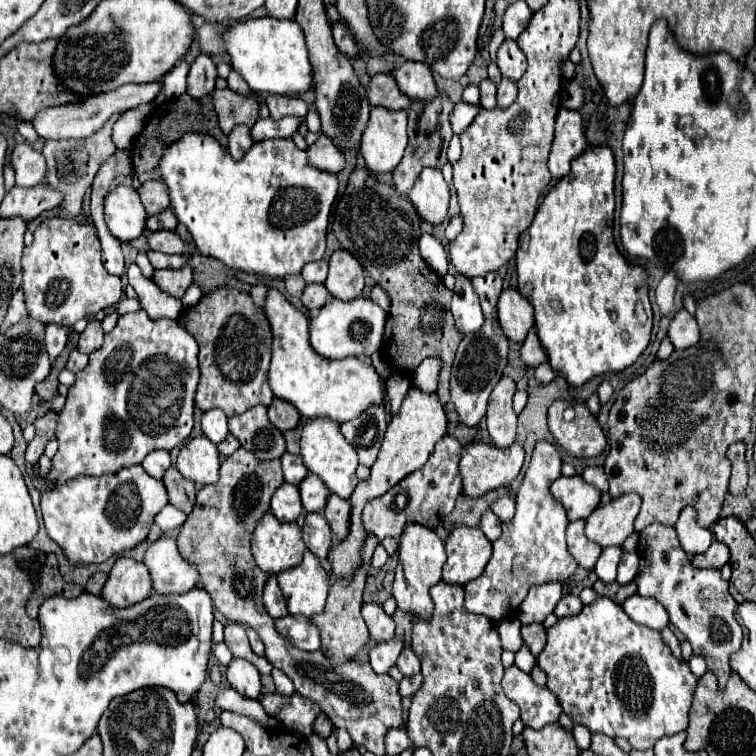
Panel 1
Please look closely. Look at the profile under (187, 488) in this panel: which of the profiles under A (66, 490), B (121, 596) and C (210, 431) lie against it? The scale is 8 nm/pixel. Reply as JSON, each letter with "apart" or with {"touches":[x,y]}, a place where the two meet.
{"A":{"touches":[165,490]},"B":"apart","C":"apart"}

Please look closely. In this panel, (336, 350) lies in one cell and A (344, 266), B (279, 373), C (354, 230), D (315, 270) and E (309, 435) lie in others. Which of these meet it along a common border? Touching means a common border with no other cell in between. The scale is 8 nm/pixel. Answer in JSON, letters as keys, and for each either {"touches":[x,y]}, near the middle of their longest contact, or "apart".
{"A":{"touches":[345,300]},"B":{"touches":[324,356]},"C":{"touches":[383,332]},"D":"apart","E":"apart"}

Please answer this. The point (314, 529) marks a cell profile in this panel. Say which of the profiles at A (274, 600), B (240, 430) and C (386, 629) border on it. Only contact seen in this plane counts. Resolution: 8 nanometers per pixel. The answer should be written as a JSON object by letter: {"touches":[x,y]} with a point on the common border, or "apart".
{"A":"apart","B":"apart","C":"apart"}

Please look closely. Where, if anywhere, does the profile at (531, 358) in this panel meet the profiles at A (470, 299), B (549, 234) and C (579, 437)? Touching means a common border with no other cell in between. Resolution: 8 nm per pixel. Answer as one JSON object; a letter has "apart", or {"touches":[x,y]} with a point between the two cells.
{"A":"apart","B":{"touches":[541,344]},"C":"apart"}

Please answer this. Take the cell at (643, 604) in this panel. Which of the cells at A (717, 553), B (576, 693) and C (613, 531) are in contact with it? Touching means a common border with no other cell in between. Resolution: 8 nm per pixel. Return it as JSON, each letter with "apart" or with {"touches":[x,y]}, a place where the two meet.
{"A":"apart","B":{"touches":[637,623]},"C":"apart"}

